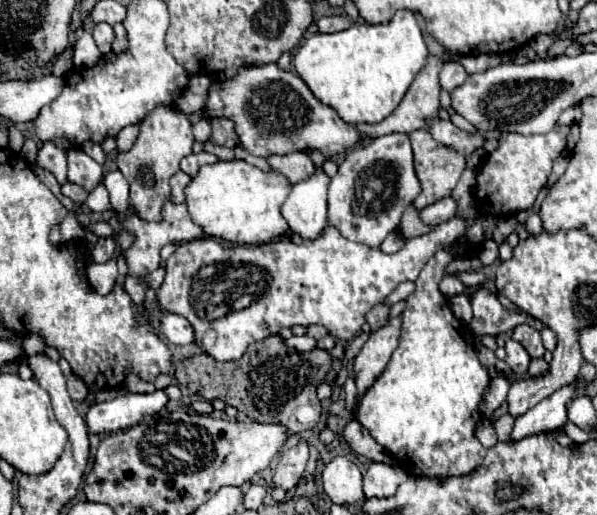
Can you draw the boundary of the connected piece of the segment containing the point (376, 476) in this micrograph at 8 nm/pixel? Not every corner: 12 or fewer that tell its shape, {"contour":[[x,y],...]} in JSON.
{"contour":[[372,462],[364,474],[366,498],[390,498],[408,474]]}

